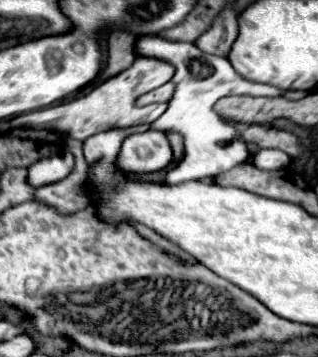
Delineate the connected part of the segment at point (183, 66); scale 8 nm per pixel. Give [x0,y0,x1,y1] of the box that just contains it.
[135,35,271,185]

